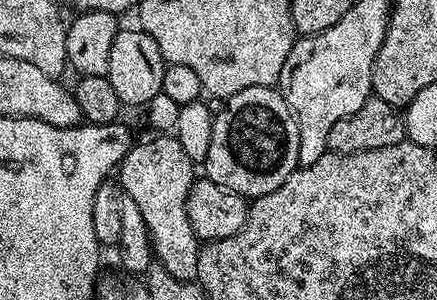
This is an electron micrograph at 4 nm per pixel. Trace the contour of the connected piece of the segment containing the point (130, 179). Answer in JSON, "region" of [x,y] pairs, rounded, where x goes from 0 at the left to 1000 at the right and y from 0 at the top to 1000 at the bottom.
{"region":[[[400,450],[357,453],[350,467],[325,470],[323,480],[320,470],[304,477],[293,510],[270,537],[270,610],[284,650],[311,677],[325,730],[334,740],[334,767],[343,767],[355,877],[373,887],[396,927],[446,937],[462,807],[444,780],[444,753],[435,753],[435,713],[426,713],[426,660],[435,647],[444,597],[439,560],[444,540],[426,513],[426,500],[416,500]]]}

